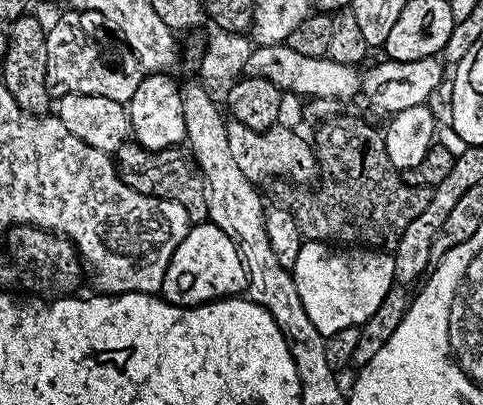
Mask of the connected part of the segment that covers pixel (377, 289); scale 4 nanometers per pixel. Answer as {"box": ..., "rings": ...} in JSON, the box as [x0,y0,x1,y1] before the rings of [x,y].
{"box":[291,241,395,336],"rings":[[[302,241],[299,257],[291,271],[295,280],[295,288],[299,288],[299,300],[303,300],[303,308],[307,308],[307,316],[311,316],[311,324],[319,328],[326,336],[337,334],[340,330],[352,331],[367,321],[383,304],[387,292],[395,284],[395,260],[392,253],[372,248],[338,248],[327,242]]]}

